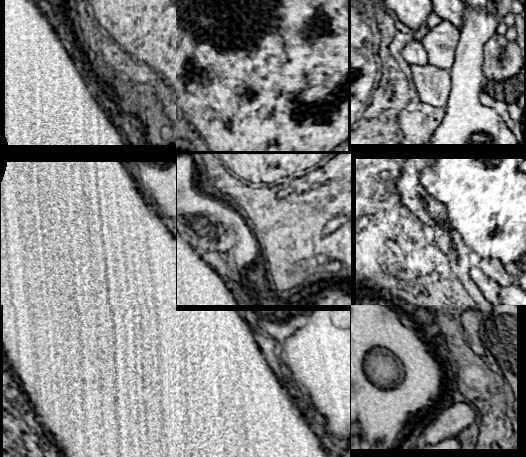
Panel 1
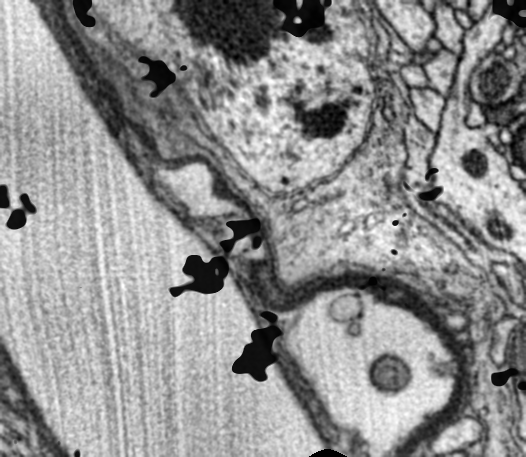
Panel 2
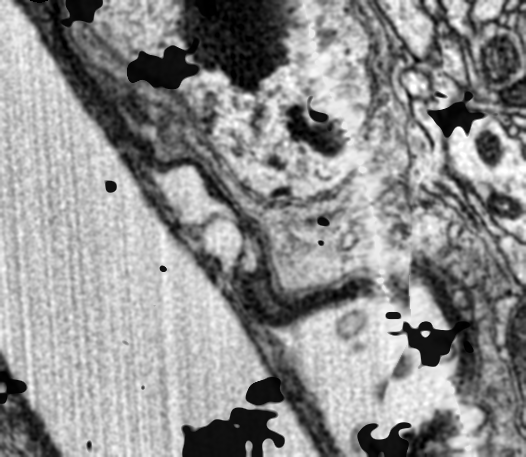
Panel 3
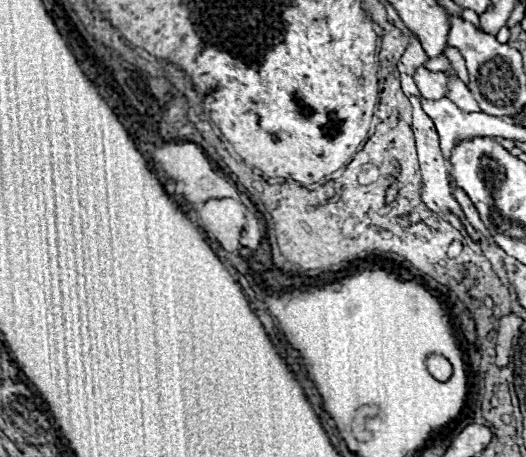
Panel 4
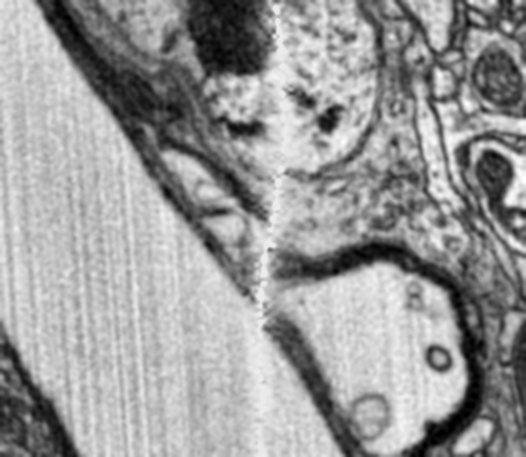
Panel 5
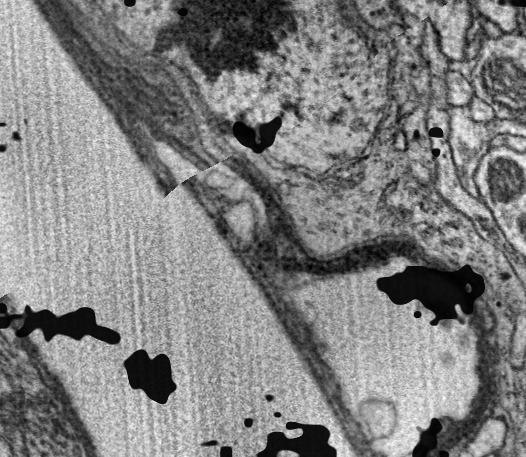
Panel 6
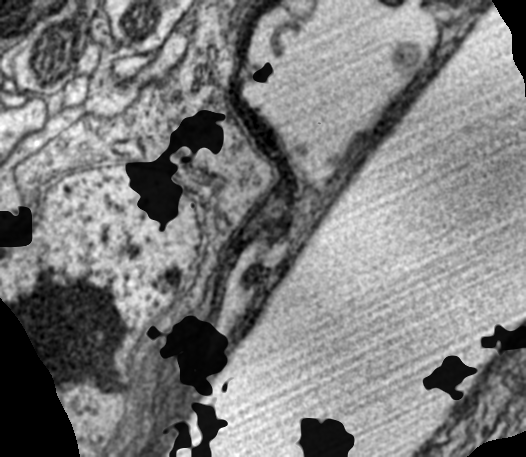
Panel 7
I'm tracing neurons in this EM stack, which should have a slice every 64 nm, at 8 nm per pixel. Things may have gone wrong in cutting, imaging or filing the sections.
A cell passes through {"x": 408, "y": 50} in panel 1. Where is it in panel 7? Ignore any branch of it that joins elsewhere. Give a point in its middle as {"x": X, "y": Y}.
{"x": 76, "y": 91}

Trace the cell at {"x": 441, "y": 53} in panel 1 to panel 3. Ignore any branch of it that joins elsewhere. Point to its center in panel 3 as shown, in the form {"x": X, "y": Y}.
{"x": 450, "y": 60}

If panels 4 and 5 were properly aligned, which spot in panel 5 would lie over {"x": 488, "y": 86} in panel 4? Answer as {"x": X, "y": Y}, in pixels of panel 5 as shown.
{"x": 488, "y": 78}

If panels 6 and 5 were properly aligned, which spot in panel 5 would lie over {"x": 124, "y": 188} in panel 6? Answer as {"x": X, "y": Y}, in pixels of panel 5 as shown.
{"x": 133, "y": 190}

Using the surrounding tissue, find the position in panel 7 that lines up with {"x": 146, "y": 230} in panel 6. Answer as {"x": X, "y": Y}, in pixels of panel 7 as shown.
{"x": 316, "y": 343}

